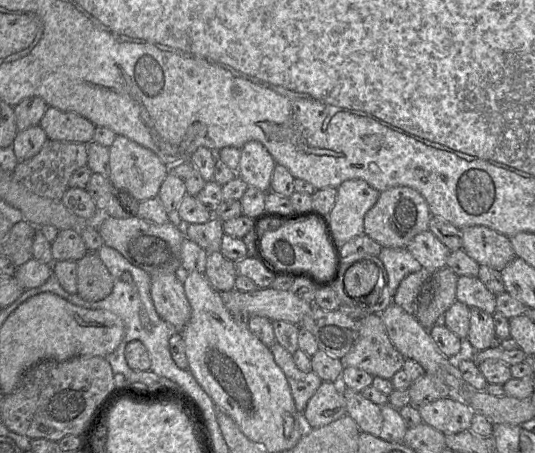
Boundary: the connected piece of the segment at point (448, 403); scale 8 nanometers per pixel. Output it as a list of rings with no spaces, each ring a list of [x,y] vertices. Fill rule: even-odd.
[[[451,395],[418,407],[423,422],[444,435],[469,430],[475,412],[461,398]]]

